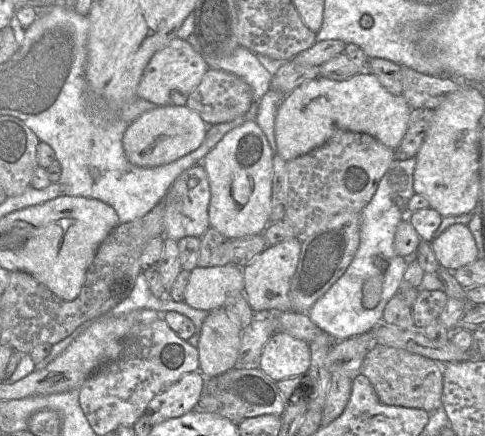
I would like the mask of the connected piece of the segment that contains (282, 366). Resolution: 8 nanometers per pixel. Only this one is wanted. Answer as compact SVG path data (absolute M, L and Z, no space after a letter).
M275 332L264 345L259 368L274 382L305 375L311 363L309 344L283 332Z

